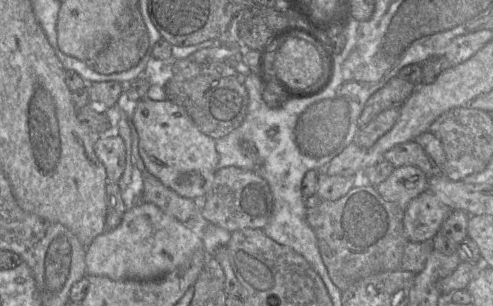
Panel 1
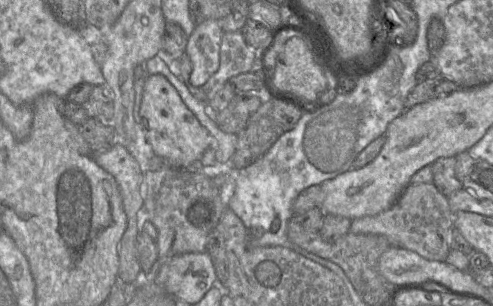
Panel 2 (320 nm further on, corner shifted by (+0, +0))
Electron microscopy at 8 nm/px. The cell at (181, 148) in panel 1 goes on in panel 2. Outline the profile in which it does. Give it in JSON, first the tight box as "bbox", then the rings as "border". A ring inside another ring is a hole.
{"bbox":[138,74,211,168],"border":[[[161,74],[147,75],[144,82],[143,92],[142,92],[139,116],[140,116],[141,122],[138,123],[138,125],[142,127],[145,138],[150,143],[154,154],[156,156],[163,158],[167,162],[167,164],[171,167],[188,168],[188,167],[192,167],[193,164],[199,164],[200,158],[203,155],[204,151],[211,146],[211,136],[208,130],[199,122],[195,114],[186,106],[186,104],[181,99],[176,88],[169,82],[169,80],[165,76]]]}

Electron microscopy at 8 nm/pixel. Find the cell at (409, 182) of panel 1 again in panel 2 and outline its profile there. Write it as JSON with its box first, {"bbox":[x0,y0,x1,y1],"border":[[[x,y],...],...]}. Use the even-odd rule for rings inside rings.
{"bbox":[350,183,454,262],"border":[[[409,183],[388,210],[375,216],[353,219],[350,232],[382,235],[392,246],[412,250],[429,260],[445,262],[451,250],[450,234],[453,228],[454,213],[448,198],[433,183]]]}

